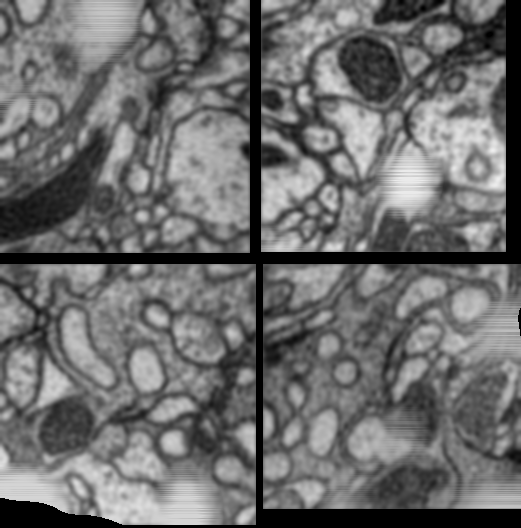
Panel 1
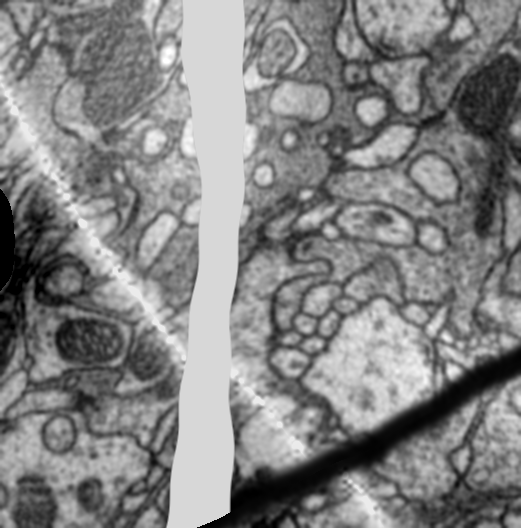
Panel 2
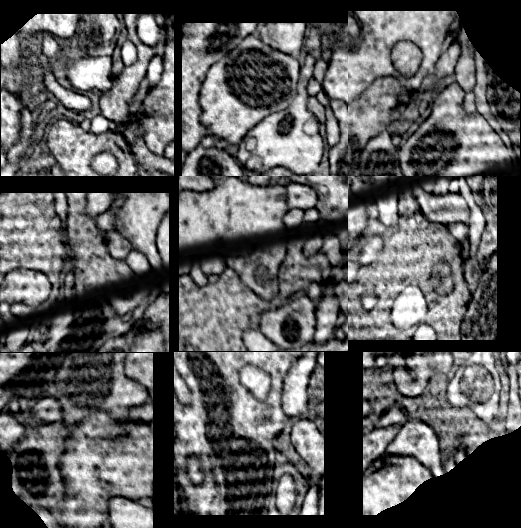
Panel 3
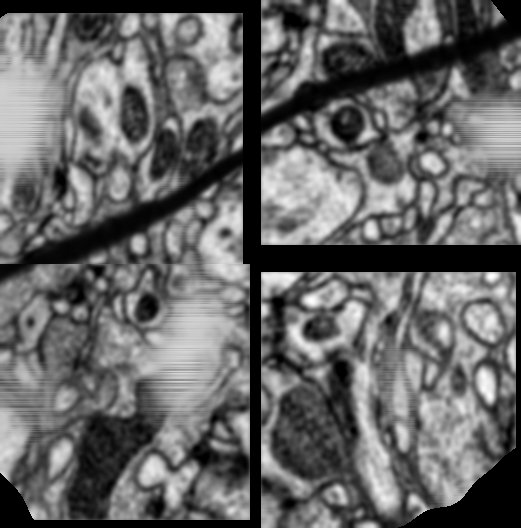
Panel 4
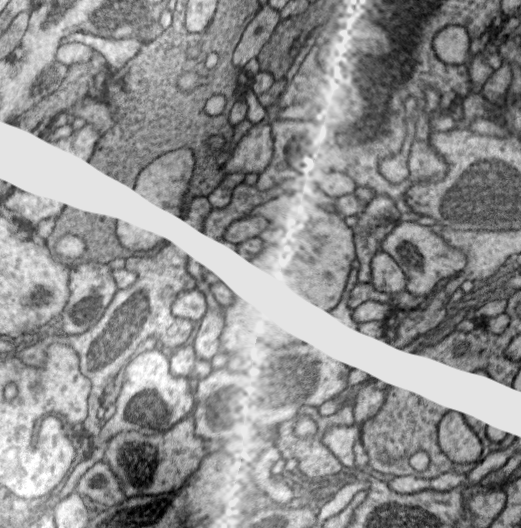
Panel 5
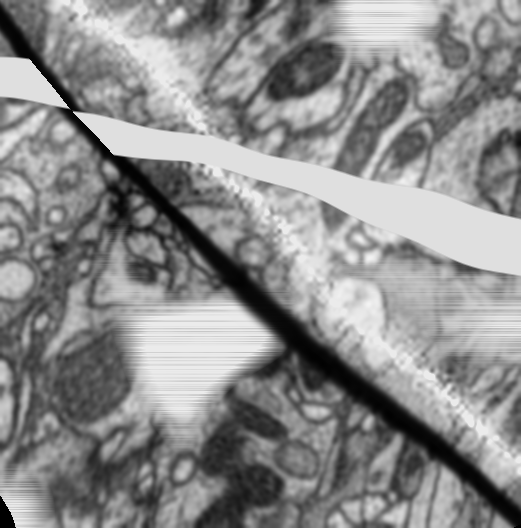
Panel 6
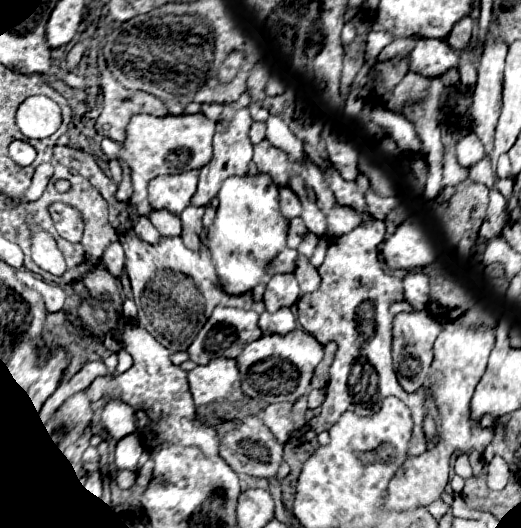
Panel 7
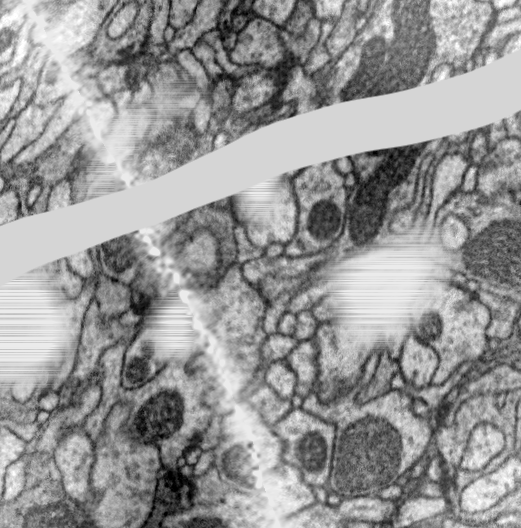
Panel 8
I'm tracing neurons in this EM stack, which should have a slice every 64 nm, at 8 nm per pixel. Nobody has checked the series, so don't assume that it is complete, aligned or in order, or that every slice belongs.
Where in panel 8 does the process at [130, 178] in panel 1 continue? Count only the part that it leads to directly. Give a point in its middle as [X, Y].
[414, 360]

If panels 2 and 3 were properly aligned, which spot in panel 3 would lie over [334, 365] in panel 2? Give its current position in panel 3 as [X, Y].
[273, 212]

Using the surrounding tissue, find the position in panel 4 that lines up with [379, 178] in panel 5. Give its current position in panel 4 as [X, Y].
[225, 339]

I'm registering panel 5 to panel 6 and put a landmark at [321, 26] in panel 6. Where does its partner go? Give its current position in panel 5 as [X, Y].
[132, 445]

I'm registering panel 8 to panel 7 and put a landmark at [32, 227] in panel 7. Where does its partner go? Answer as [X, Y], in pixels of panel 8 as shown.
[503, 479]

